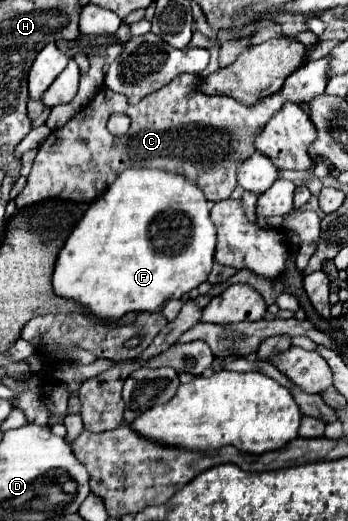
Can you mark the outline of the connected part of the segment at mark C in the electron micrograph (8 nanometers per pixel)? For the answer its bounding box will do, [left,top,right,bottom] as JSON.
[16,57,328,207]

